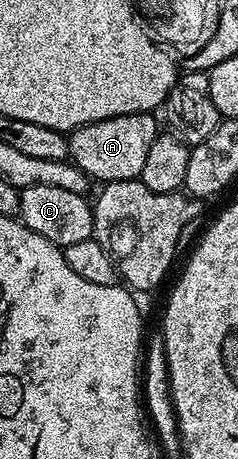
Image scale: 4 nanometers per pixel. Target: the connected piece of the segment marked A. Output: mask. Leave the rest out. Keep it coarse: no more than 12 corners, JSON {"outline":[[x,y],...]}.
{"outline":[[153,113],[87,123],[69,157],[94,182],[136,181],[159,136]]}

